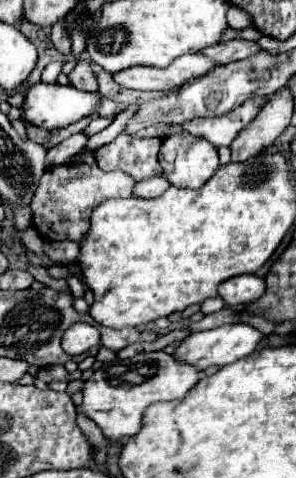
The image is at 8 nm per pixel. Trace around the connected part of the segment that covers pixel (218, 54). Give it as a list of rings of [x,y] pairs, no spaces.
[[[233,39],[227,43],[205,47],[205,51],[199,51],[199,53],[209,57],[215,65],[227,65],[233,61],[241,61],[253,53],[261,53],[261,49],[257,47],[255,41],[235,41]]]

